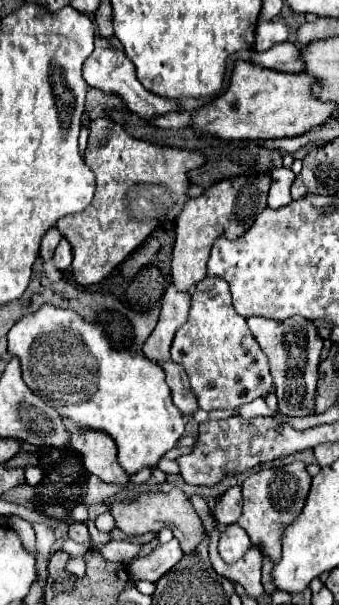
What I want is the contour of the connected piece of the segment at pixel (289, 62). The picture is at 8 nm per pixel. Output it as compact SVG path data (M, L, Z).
M291 42L277 44L277 46L269 48L267 52L255 52L251 60L265 68L273 68L273 70L281 70L281 72L303 72L301 48Z

